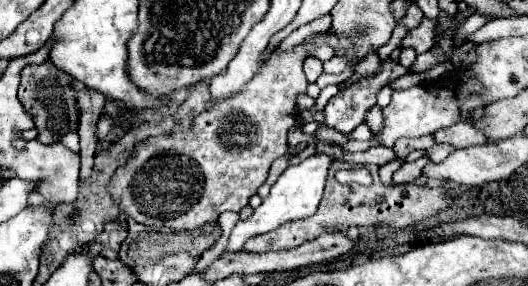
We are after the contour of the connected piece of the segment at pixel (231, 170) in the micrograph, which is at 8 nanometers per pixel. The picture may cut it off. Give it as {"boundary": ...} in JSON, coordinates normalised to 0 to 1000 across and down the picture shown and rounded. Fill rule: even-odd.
{"boundary":[[[623,105],[612,140],[578,140],[551,175],[521,182],[498,217],[498,238],[491,238],[453,336],[438,336],[415,378],[396,378],[369,406],[362,462],[290,476],[256,503],[248,545],[218,594],[203,650],[225,734],[263,783],[343,811],[403,776],[426,734],[453,741],[468,720],[472,692],[502,643],[517,559],[540,545],[547,524],[544,462],[566,427],[563,336],[581,329],[585,294],[574,217],[589,161],[604,147],[616,147],[631,175],[634,154],[650,154]]]}

